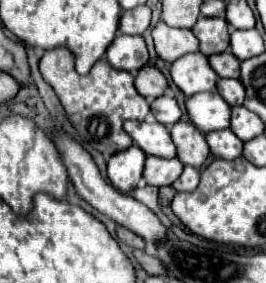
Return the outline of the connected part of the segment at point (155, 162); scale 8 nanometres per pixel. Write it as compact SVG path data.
M146 157L144 179L148 185L156 185L156 187L172 185L180 177L182 169L184 169L184 165L182 165L182 161L178 161L178 157L174 157L174 159Z

